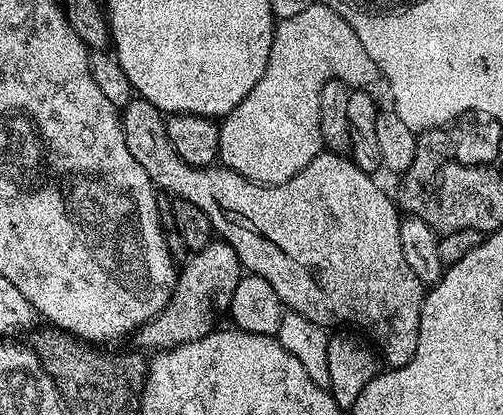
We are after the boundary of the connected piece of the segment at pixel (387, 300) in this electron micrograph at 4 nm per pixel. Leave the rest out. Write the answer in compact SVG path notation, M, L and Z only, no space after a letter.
M138 96L132 97L131 103L122 107L119 123L125 136L125 148L129 148L129 152L133 155L133 160L137 160L137 164L141 164L141 168L145 168L145 176L149 176L152 186L158 188L162 193L164 190L165 193L171 194L170 196L174 196L175 198L189 200L189 204L197 204L197 208L201 208L201 212L205 212L205 216L211 218L212 231L222 241L229 243L233 248L233 252L237 252L242 269L246 273L261 276L261 280L269 280L269 285L273 287L273 292L277 292L277 296L281 296L284 307L290 313L305 316L311 322L315 322L318 326L324 328L335 328L331 326L337 325L338 322L356 322L364 330L364 332L362 331L364 335L371 334L372 339L370 338L370 341L377 347L382 361L388 367L404 366L405 364L409 364L409 360L413 360L413 352L417 352L417 332L421 324L421 308L423 307L425 285L413 274L412 269L409 268L408 263L404 259L404 253L401 252L401 238L399 236L401 214L397 209L396 203L393 201L392 195L390 198L374 182L376 179L372 175L366 174L361 168L357 168L355 161L342 154L321 152L304 170L297 172L297 176L293 176L293 180L285 180L285 184L281 184L280 186L263 186L260 182L247 181L247 178L232 170L228 170L222 164L187 166L177 156L173 144L169 144L169 140L167 139L167 123L164 115L156 110L153 104L145 101L144 98Z

